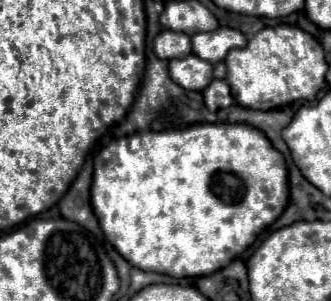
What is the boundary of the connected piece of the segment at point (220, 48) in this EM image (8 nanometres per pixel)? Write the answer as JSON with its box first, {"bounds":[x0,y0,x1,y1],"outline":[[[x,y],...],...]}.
{"bounds":[191,28,247,64],"outline":[[[217,28],[213,32],[199,32],[191,38],[193,54],[209,60],[211,64],[223,62],[227,52],[233,48],[243,48],[247,44],[245,34],[235,28]]]}

